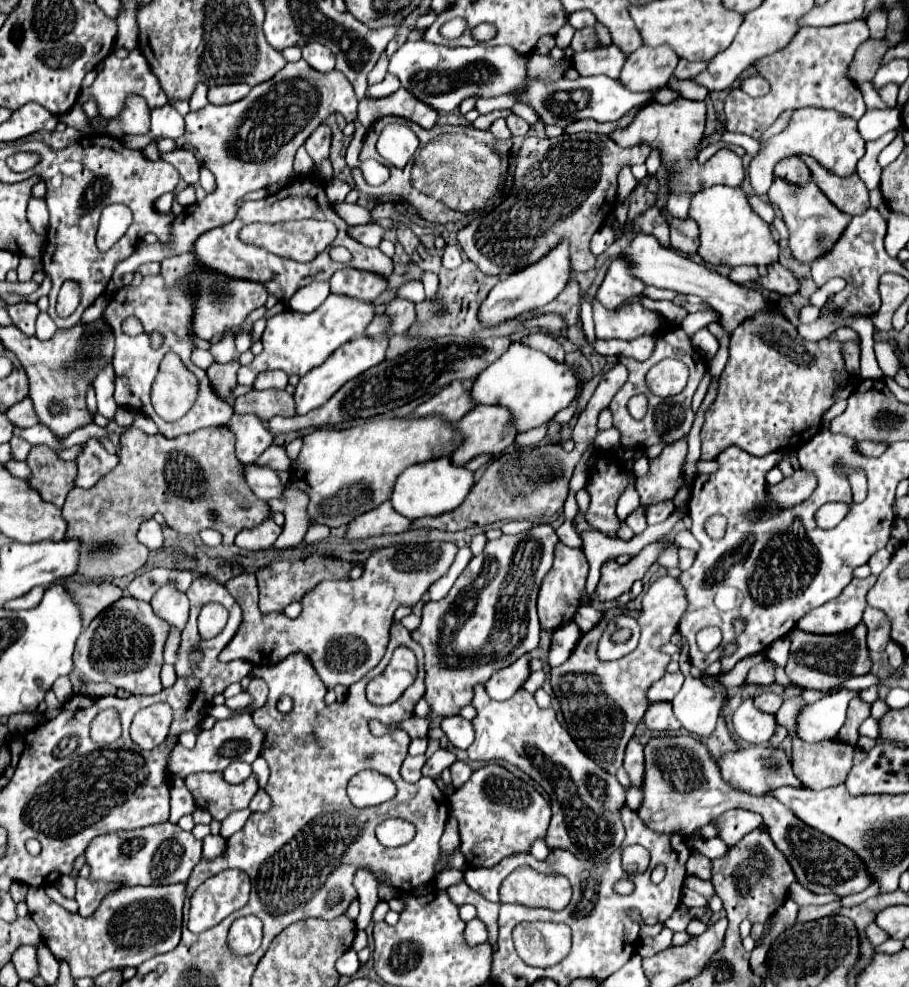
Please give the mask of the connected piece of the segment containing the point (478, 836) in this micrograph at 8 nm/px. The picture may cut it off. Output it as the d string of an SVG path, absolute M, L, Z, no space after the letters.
M485 764L449 796L451 814L459 820L461 852L469 868L489 868L517 852L529 852L535 838L545 836L551 808L547 800L501 764Z

